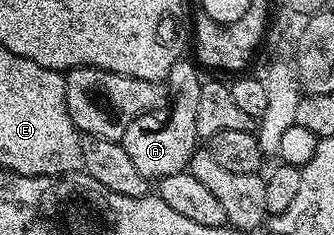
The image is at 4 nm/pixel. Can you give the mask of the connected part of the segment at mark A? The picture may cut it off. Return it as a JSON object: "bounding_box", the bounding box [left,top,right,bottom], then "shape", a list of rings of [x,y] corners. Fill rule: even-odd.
{"bounding_box":[119,57,203,181],"shape":[[[182,57],[175,65],[171,65],[171,73],[167,86],[171,92],[167,106],[160,111],[149,111],[141,115],[123,133],[119,140],[121,148],[131,157],[131,165],[143,173],[150,181],[160,181],[163,177],[171,177],[171,173],[179,173],[190,166],[193,150],[199,146],[195,133],[195,113],[199,110],[199,89],[203,75],[196,62]]]}

